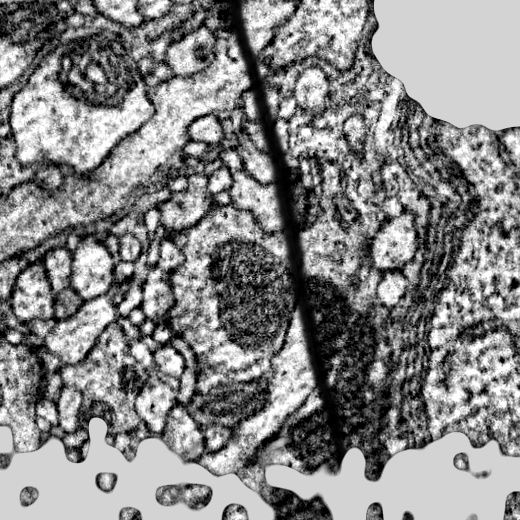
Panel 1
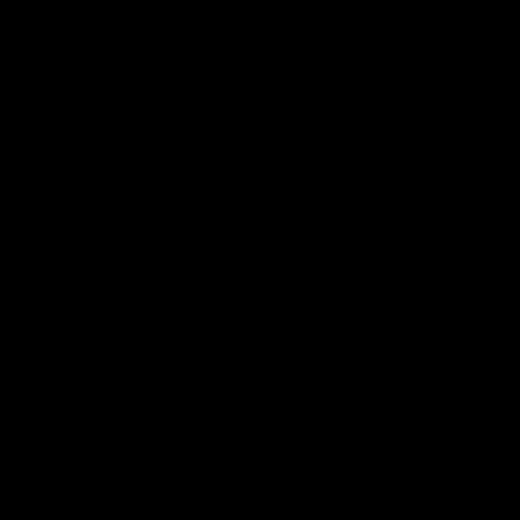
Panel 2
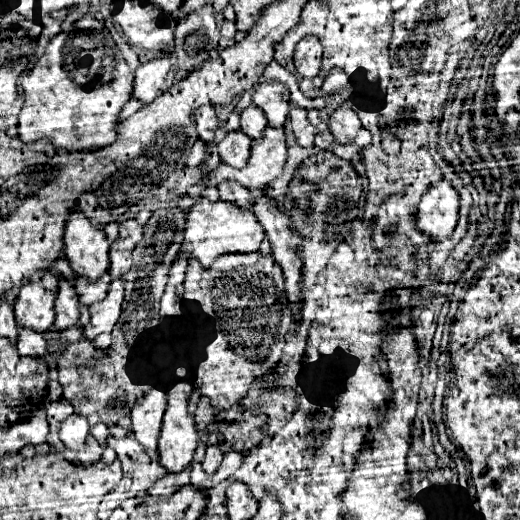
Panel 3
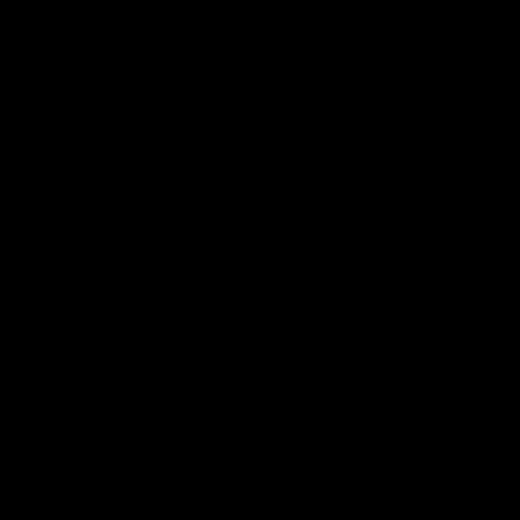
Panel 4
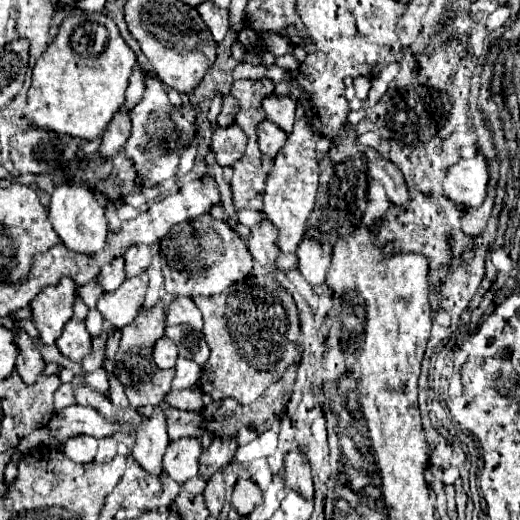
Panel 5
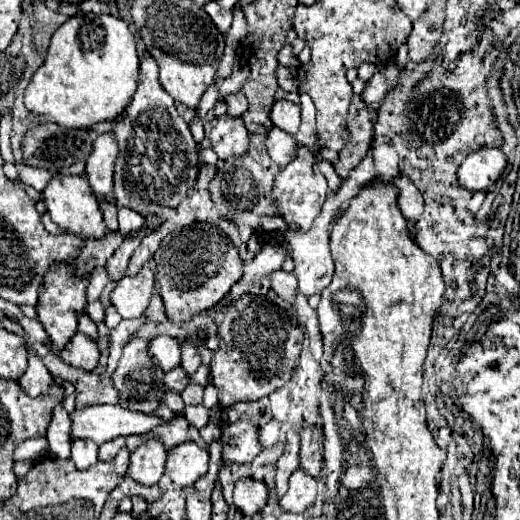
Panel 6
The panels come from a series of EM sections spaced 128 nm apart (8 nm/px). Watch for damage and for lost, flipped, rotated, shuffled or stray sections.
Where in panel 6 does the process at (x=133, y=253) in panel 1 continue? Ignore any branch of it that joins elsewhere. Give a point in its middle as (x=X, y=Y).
(x=140, y=258)

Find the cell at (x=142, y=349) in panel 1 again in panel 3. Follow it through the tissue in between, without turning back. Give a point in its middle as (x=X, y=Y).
(x=178, y=442)

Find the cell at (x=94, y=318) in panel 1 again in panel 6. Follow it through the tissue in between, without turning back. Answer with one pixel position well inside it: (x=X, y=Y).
(x=131, y=297)

